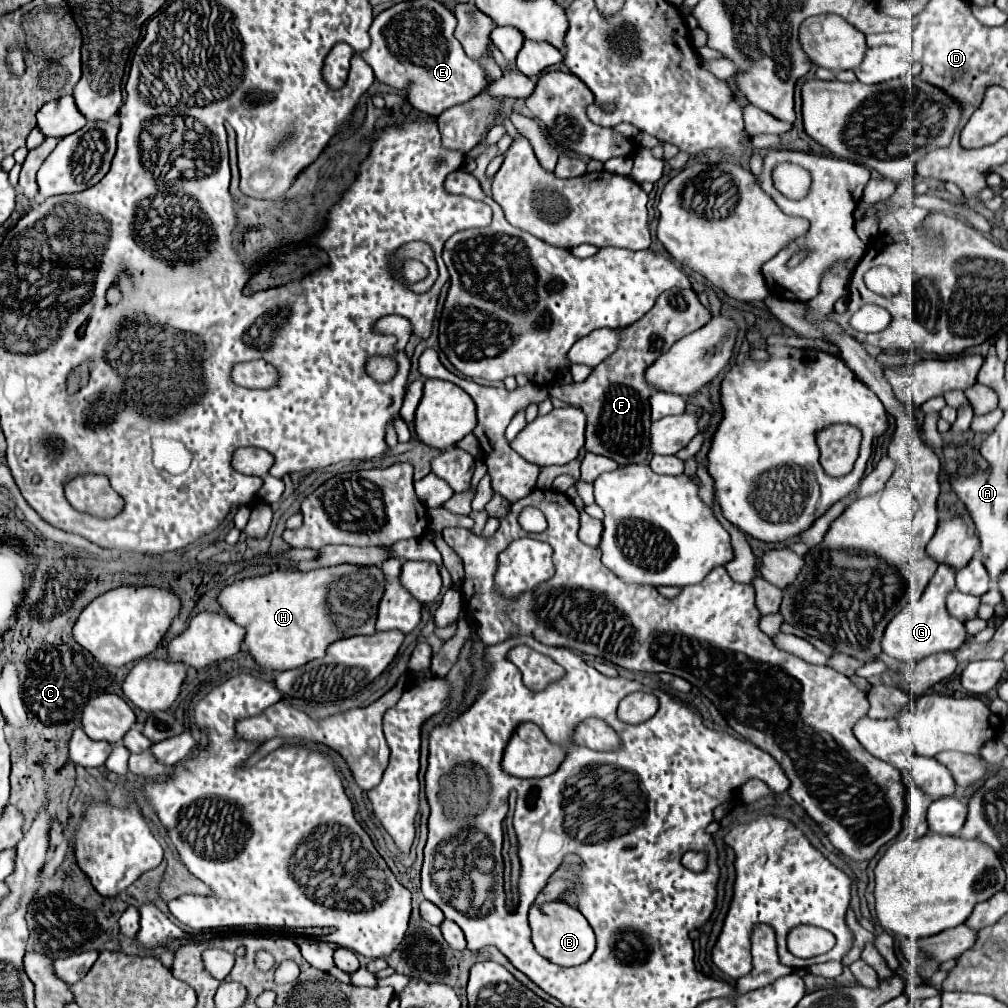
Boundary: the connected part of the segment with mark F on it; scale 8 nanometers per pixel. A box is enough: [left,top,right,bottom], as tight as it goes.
[548,289,712,465]

